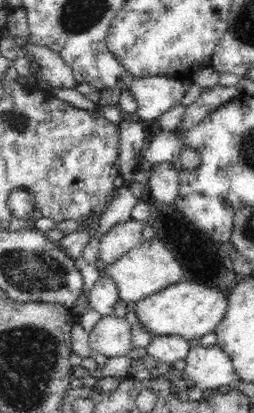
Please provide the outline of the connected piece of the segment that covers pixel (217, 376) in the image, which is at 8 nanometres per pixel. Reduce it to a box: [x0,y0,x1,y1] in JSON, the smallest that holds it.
[185,345,237,391]

